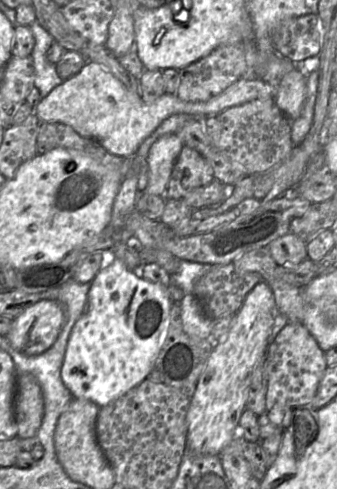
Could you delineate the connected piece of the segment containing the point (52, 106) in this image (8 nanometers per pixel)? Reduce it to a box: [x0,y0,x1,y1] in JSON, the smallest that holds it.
[35,61,277,158]

